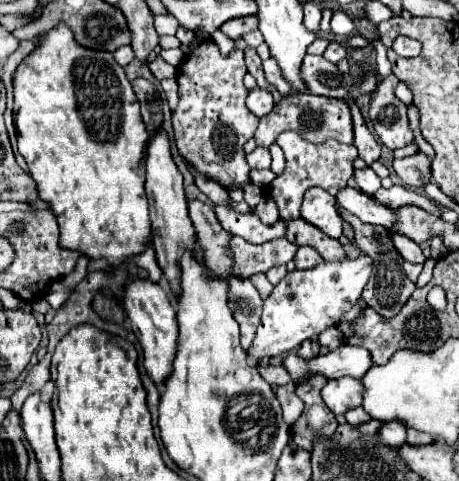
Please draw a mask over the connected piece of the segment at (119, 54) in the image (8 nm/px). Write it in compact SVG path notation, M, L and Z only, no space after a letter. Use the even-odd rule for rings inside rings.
M122 46L122 48L118 48L118 50L114 52L114 58L116 58L116 62L118 62L120 66L126 66L128 62L134 60L134 50L132 50L132 46Z

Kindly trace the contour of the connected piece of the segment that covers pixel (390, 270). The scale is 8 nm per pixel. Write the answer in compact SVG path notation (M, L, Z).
M338 208L340 216L344 220L348 220L354 228L354 234L356 234L356 246L374 260L374 268L372 268L372 276L362 292L362 298L366 300L366 304L370 308L374 308L376 312L384 314L384 318L392 318L396 316L396 312L400 312L400 308L404 306L404 302L412 296L412 292L416 290L416 284L404 274L402 270L402 264L404 264L404 258L400 256L400 252L396 252L394 244L392 244L392 238L390 238L390 232L384 230L384 226L376 226L376 224L366 224L362 222L358 216L352 216L350 212L344 212L344 208Z

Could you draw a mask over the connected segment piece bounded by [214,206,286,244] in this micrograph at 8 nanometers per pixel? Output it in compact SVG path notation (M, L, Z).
M216 206L214 212L224 230L228 230L234 236L242 236L244 240L248 240L252 244L264 244L268 240L282 238L286 234L282 220L278 220L272 226L266 226L256 214L238 214L224 206Z

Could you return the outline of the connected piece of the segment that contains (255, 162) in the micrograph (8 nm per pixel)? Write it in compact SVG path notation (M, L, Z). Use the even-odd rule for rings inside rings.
M256 148L254 152L246 154L246 160L250 168L270 168L270 150L268 148Z

